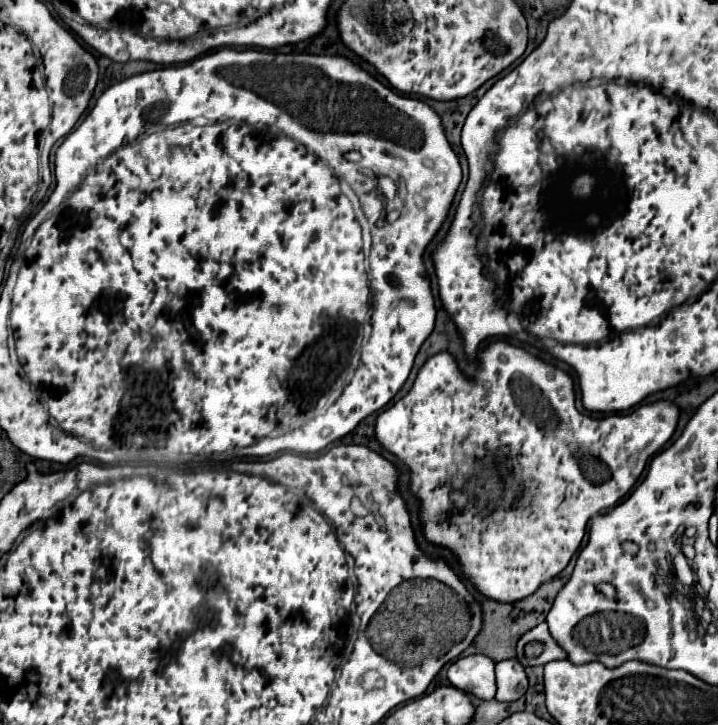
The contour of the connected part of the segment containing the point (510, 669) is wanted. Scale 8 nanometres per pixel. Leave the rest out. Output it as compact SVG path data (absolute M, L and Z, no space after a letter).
M509 659L495 665L497 673L497 701L517 701L527 691L527 675L519 661Z

